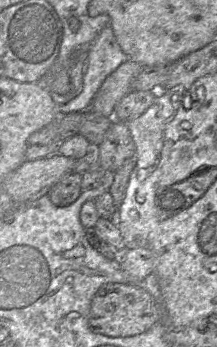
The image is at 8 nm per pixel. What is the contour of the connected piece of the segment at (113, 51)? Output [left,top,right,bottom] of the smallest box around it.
[56,27,128,118]

